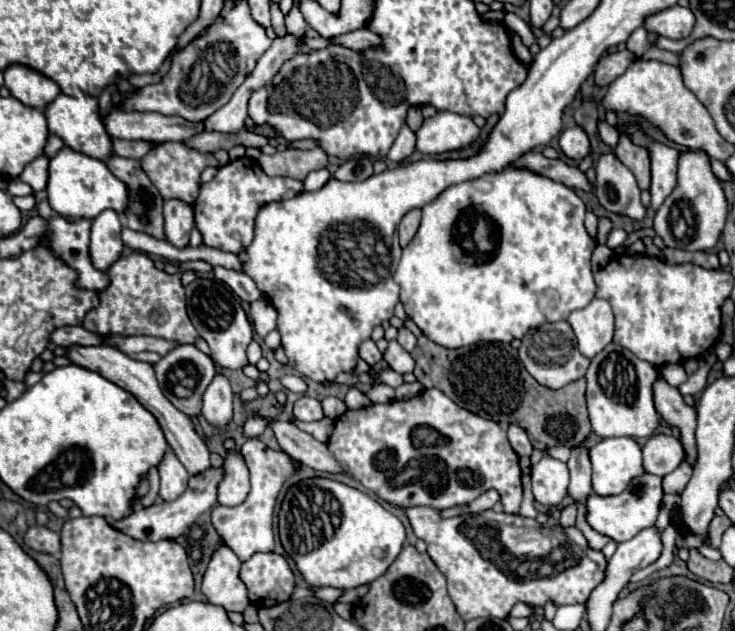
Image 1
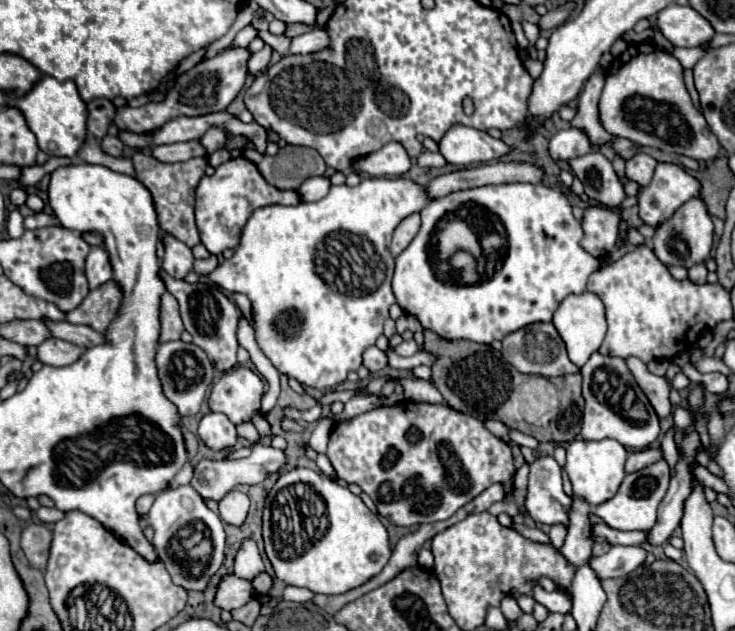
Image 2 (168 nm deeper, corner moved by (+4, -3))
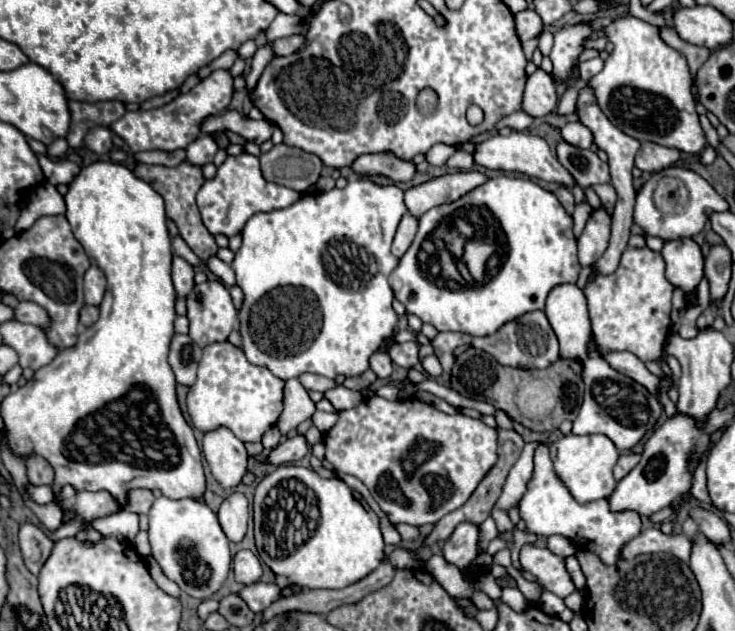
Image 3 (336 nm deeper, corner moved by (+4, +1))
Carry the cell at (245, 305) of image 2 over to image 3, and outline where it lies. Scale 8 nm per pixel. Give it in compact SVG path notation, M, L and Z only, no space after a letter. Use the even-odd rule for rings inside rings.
M214 257L214 259L208 261L208 269L210 269L218 279L222 279L222 283L224 283L226 287L230 287L230 285L236 283L236 281L234 281L234 271L232 271L232 267L226 265L224 261L220 261L218 257Z

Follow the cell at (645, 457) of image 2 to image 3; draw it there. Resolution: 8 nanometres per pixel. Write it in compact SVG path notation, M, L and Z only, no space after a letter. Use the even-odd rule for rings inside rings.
M620 453L618 463L616 463L616 467L614 467L614 479L620 481L622 477L626 477L628 471L638 463L638 459L640 459L640 455L634 455L634 453Z

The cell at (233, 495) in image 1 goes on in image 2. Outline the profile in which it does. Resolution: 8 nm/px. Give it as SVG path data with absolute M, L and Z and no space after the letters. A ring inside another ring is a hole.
M230 491L220 501L220 517L230 525L240 525L248 513L250 501L242 491Z

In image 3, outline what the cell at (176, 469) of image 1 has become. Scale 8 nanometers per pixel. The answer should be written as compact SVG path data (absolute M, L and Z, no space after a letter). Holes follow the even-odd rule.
M160 495L148 511L148 521L152 557L158 561L164 575L190 597L208 599L214 595L226 581L232 563L230 543L216 519L216 513L206 503L198 503L194 499L174 501Z

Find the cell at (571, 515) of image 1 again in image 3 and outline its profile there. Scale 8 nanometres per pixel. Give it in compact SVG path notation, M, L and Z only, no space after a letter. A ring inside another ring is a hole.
M552 535L548 537L548 545L546 545L554 555L560 555L560 557L570 557L576 553L576 547L574 543L570 543L566 537L560 537L560 535Z

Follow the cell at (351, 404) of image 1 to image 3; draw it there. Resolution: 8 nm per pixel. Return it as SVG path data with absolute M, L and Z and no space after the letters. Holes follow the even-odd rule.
M338 385L338 387L334 387L334 389L328 389L328 391L324 393L324 397L326 397L338 411L356 407L358 403L364 401L362 393L358 393L358 391L350 391L350 389L342 387L342 385Z

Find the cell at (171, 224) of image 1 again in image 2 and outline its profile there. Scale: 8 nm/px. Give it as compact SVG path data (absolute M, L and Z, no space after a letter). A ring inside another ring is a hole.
M164 235L162 243L164 243L164 249L166 249L162 267L166 269L166 273L174 275L176 279L184 279L184 275L188 271L192 271L192 263L194 263L190 247L186 243L178 241L172 235Z

